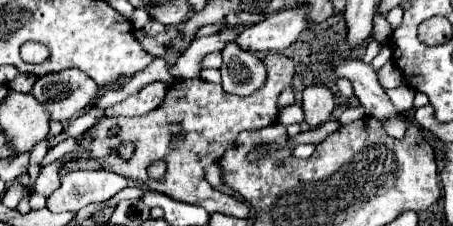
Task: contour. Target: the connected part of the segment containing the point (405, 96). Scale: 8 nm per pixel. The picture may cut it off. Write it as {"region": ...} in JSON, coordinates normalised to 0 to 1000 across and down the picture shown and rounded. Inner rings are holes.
{"region":[[[881,381],[881,389],[868,389],[868,398],[854,398],[854,425],[863,434],[868,469],[876,478],[876,496],[885,504],[898,504],[912,487],[912,416],[916,398],[903,389],[903,381]]]}

